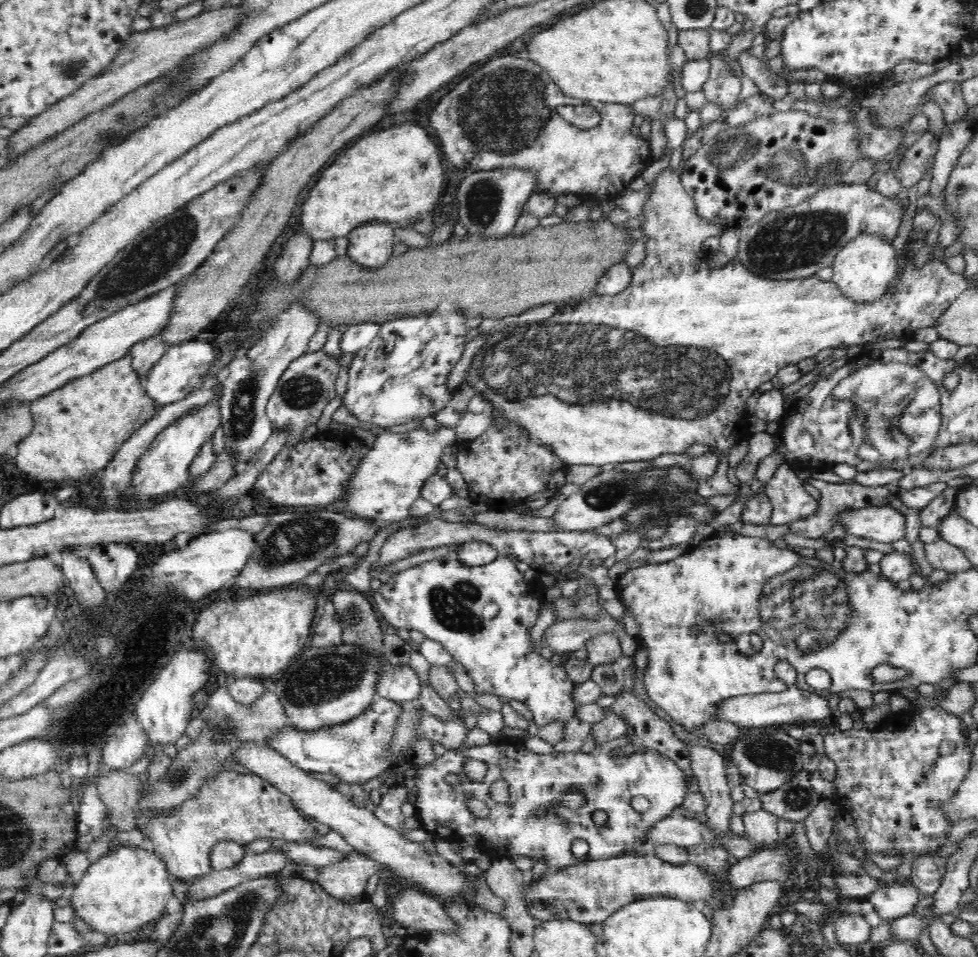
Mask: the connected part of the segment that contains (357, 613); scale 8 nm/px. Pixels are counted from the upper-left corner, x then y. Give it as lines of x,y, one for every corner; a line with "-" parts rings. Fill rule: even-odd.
339,588
333,593
330,601
337,614
343,616
345,629
342,642
376,649
376,653
384,657
387,637
368,598
357,590

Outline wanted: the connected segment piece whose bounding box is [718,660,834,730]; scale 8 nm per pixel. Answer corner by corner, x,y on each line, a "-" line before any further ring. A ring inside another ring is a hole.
780,660
780,662
774,666
774,673
786,683
786,690
782,692
746,694
745,696
728,698
726,702
722,702
722,708
718,710
718,719
728,720
741,727
761,730
772,725
779,725
786,728
812,720
824,720
824,718
828,718
828,716
834,714
832,706
830,706
830,702
828,702
828,694
821,695
814,693
812,690
807,691
796,686
797,671
788,660

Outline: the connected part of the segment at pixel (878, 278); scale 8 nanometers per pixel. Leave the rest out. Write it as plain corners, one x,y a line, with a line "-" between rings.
859,234
835,254
831,280
842,293
856,301
873,301
886,290
887,284
896,273
897,264
896,248
892,246
890,239
880,234

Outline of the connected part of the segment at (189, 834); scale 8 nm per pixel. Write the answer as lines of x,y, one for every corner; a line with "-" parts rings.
234,770
220,772
216,778
206,780
196,798
178,806
178,810
172,816
153,817
141,830
150,837
154,850
166,861
170,874
187,882
212,871
210,854
218,842
237,842
243,846
251,840
264,838
307,842
307,838
317,832
316,828
298,813
291,798
278,787
252,772
240,773

